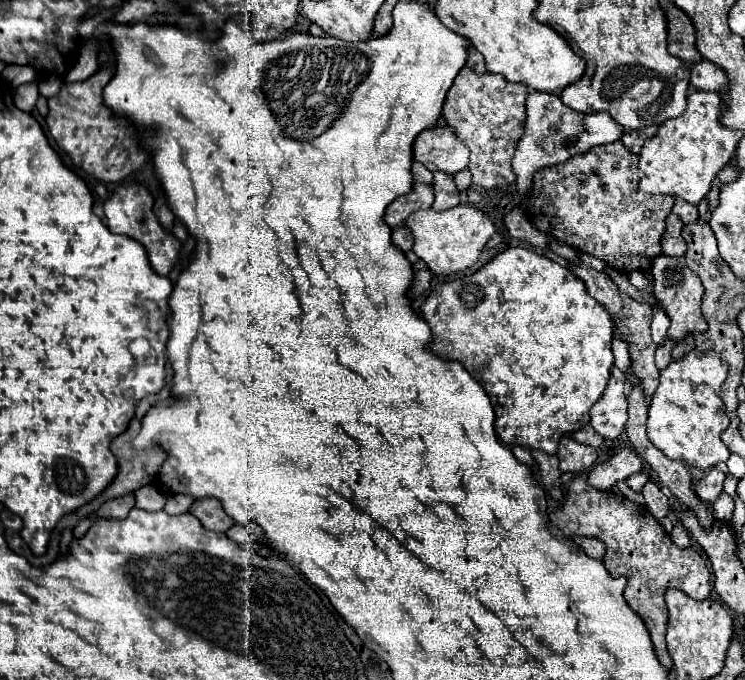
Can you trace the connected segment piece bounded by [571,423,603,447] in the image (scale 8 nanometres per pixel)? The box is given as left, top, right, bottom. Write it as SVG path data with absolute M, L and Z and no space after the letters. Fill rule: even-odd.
M589 423L583 425L579 431L571 433L571 437L573 437L575 441L579 441L579 443L587 443L587 445L593 445L593 447L599 447L599 445L603 443L603 437L601 437Z

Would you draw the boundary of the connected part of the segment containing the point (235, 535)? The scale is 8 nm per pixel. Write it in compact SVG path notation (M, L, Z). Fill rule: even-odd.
M235 523L235 525L227 531L227 537L233 539L233 541L237 541L237 543L245 543L245 541L247 541L247 535L249 535L249 529L247 529L245 525L239 525L239 523Z

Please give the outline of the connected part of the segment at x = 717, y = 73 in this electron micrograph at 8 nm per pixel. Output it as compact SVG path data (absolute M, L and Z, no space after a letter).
M707 59L691 67L691 85L701 91L717 91L723 99L729 99L727 97L727 87L729 87L727 73Z

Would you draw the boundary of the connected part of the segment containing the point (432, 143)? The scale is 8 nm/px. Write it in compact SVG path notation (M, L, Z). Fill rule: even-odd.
M449 125L425 129L413 143L413 159L429 171L457 173L469 165L469 149L457 139Z

